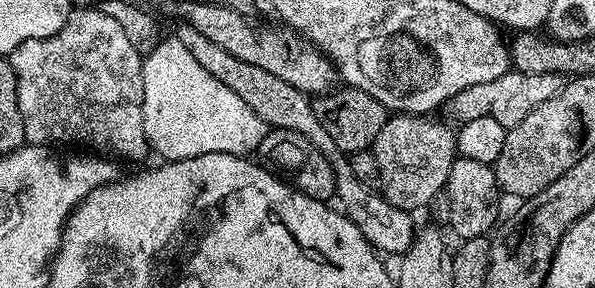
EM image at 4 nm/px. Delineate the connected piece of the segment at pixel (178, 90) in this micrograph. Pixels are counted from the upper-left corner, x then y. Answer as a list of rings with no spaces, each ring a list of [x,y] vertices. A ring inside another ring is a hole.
[[[176,36],[164,38],[141,63],[143,132],[150,151],[171,162],[208,154],[252,155],[266,136],[265,122],[230,88],[215,80]]]

